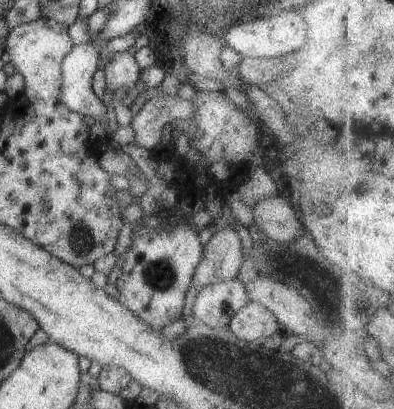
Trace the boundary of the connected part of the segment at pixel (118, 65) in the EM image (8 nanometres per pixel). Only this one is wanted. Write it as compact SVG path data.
M114 52L104 72L108 89L115 92L121 87L134 87L141 75L141 68L130 52Z

